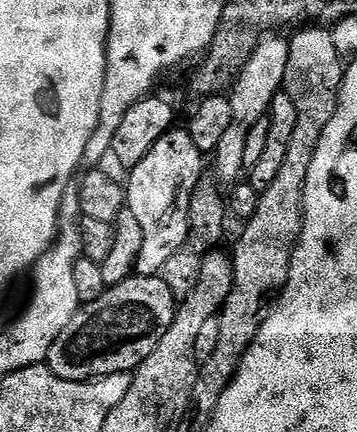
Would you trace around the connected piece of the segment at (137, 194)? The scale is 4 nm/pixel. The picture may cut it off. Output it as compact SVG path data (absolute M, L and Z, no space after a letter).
M179 130L167 131L165 137L161 137L161 141L157 141L157 145L153 145L153 149L149 149L145 161L141 161L136 167L130 168L128 175L131 176L125 179L126 210L131 211L133 217L141 223L141 230L144 233L141 256L143 263L156 263L156 265L167 263L169 257L173 257L173 253L177 253L181 249L181 245L189 233L189 205L191 204L191 198L197 189L199 180L204 178L205 175L205 171L203 171L204 152L199 151L197 145L193 145L190 130Z

